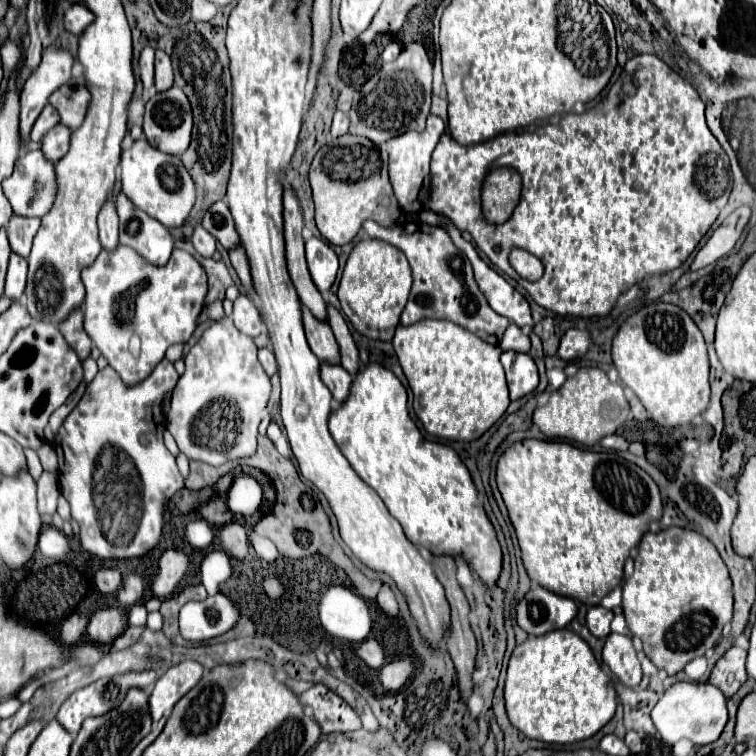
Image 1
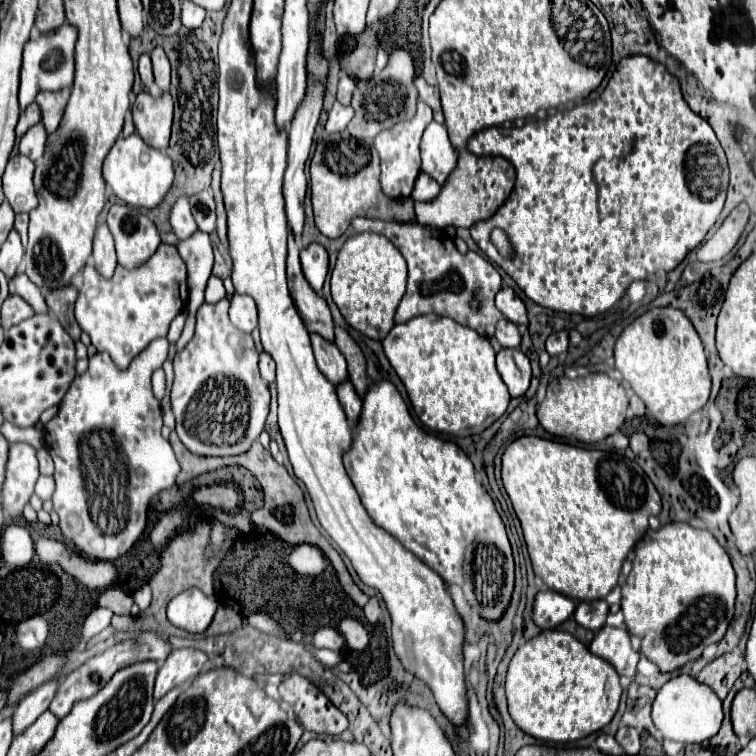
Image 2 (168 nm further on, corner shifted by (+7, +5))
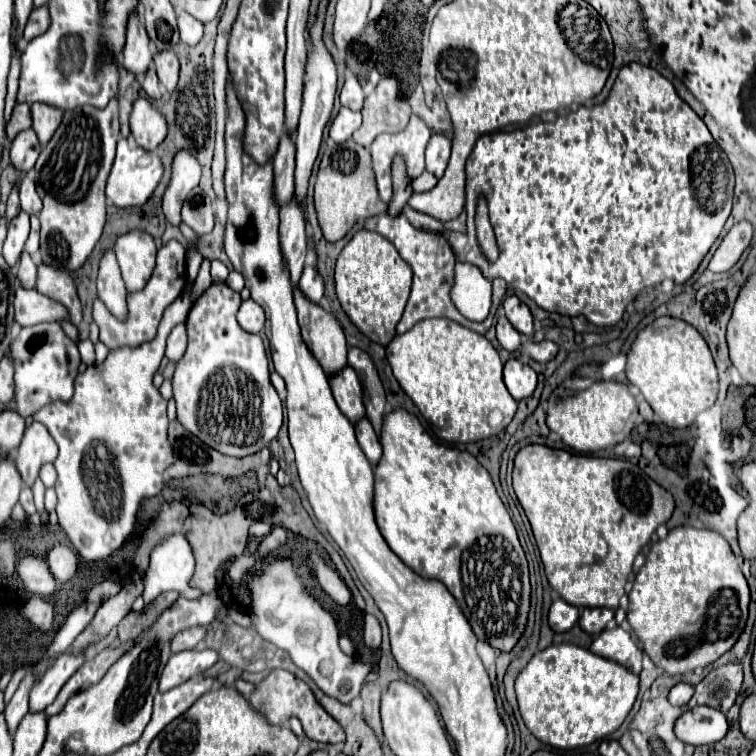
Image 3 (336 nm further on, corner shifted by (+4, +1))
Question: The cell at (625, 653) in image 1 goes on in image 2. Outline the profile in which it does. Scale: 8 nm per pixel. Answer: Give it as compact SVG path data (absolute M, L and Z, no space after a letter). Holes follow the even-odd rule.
M604 626L592 640L590 650L608 660L616 672L624 678L634 678L636 674L636 664L640 654L630 646L628 640L628 632L622 628L612 628L612 626Z

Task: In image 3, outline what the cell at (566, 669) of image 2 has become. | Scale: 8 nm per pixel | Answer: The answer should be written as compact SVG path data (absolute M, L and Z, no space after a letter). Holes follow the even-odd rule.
M551 644L533 654L515 680L521 718L529 732L555 748L571 750L613 734L639 692L639 676L575 644Z

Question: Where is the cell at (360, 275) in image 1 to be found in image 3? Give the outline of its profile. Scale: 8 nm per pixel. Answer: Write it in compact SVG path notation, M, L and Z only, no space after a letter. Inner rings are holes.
M359 230L341 250L335 266L337 298L351 322L373 342L387 346L409 298L413 273L395 246L377 232Z

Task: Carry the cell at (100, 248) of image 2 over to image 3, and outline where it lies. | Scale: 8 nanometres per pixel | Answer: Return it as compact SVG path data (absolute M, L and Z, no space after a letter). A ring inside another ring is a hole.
M107 250L99 262L99 276L97 276L97 292L99 298L105 302L105 306L117 316L123 318L127 314L125 294L127 288L123 284L119 264L115 260L115 252Z

